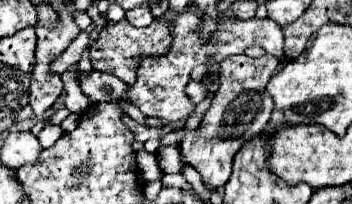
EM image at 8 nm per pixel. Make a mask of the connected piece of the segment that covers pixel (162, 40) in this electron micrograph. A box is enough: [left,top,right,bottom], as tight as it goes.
[90,17,172,85]

